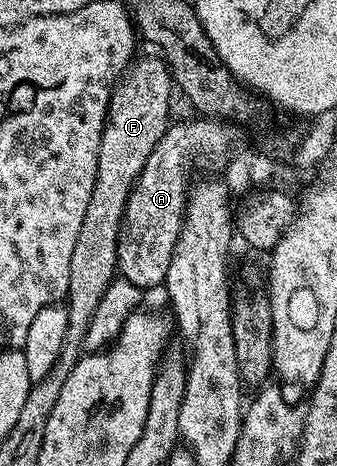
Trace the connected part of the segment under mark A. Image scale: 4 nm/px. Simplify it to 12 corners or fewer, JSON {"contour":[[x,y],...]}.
{"contour":[[222,119],[172,123],[119,227],[121,276],[166,281],[198,164],[228,163]]}

